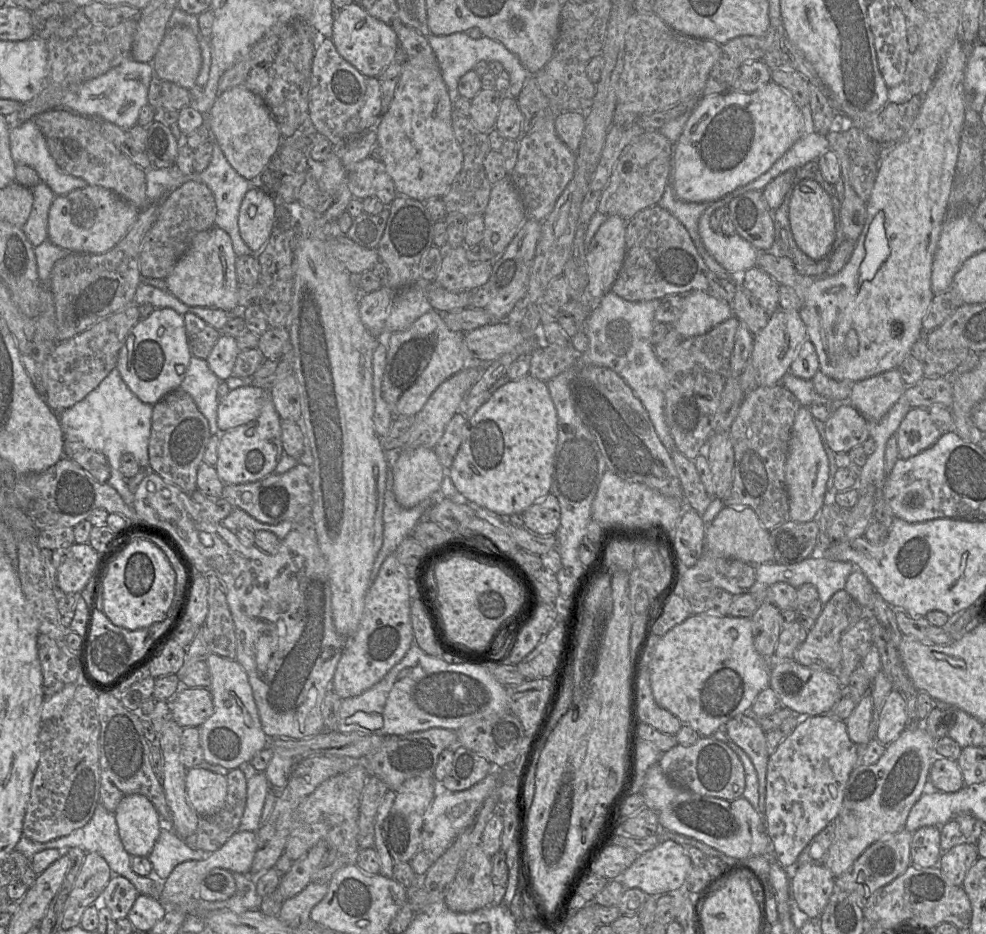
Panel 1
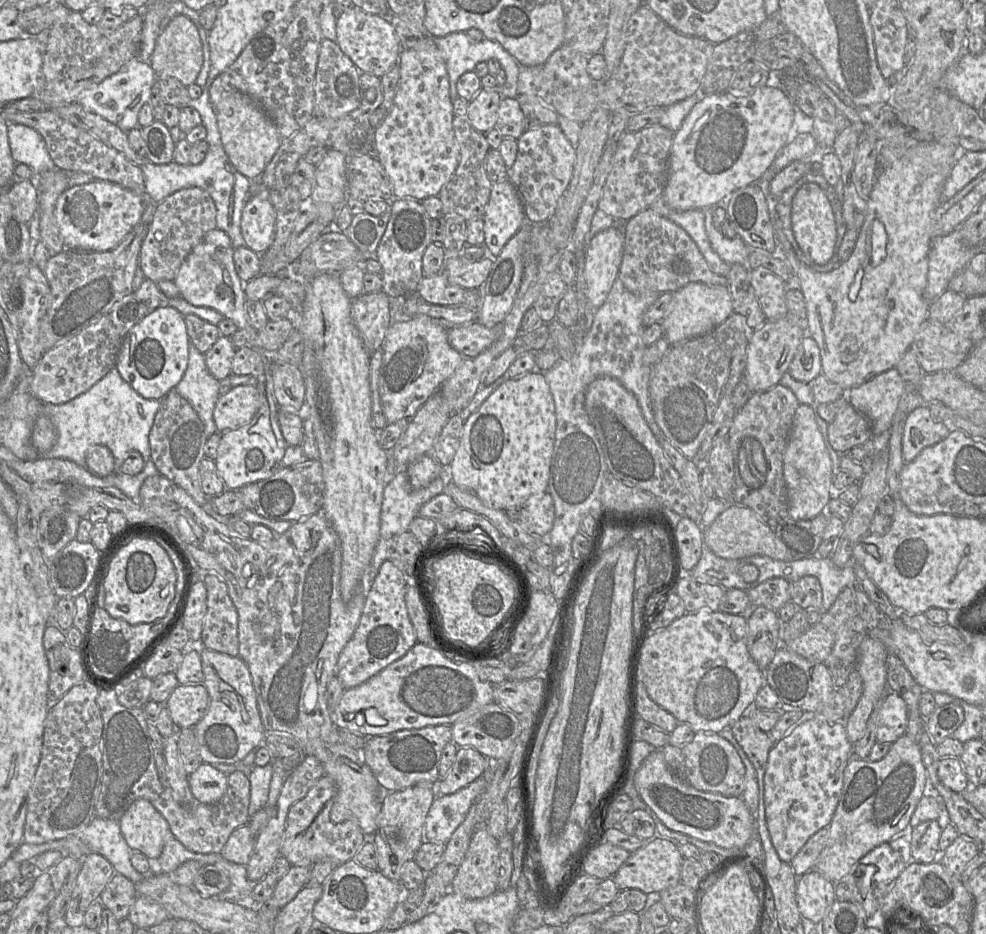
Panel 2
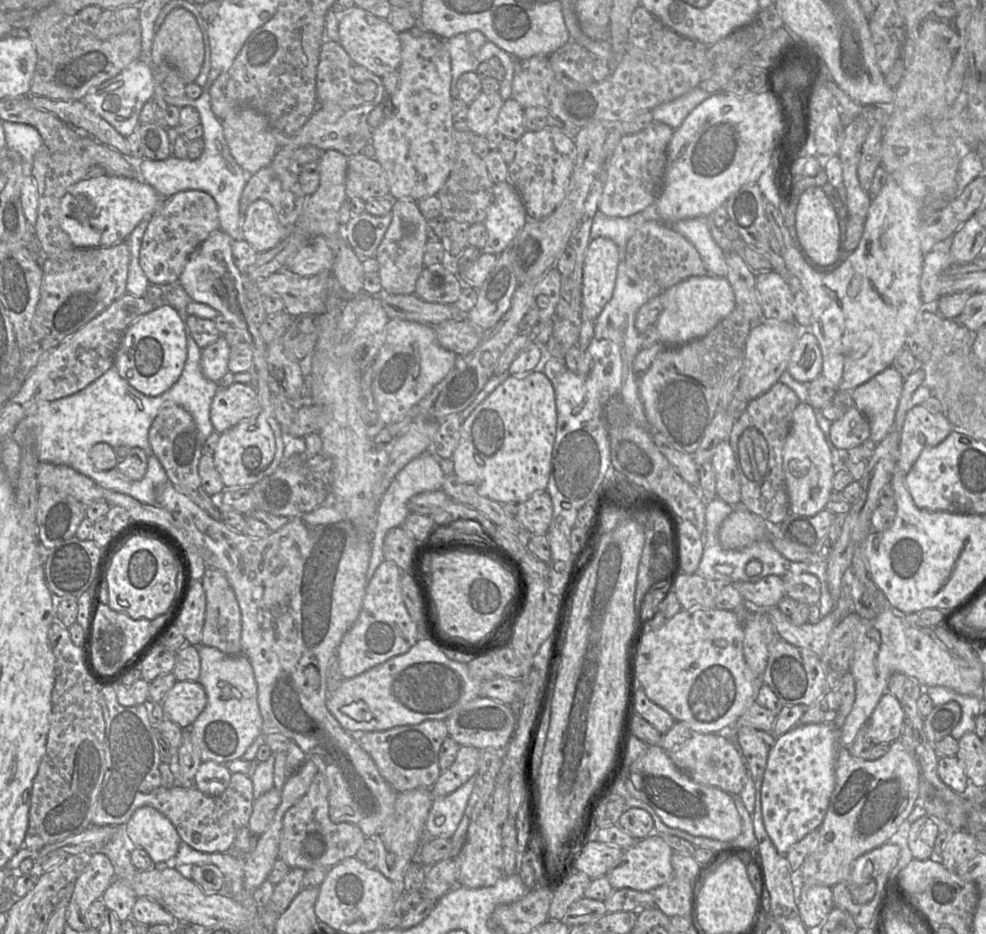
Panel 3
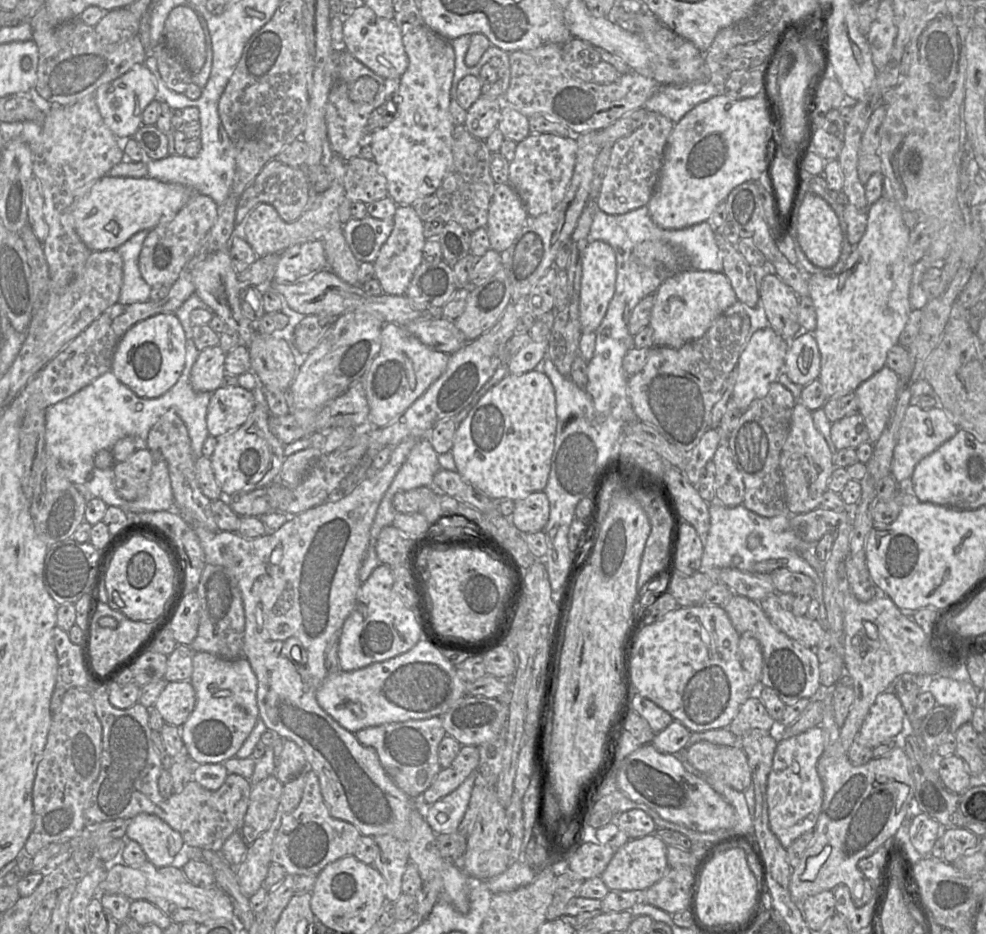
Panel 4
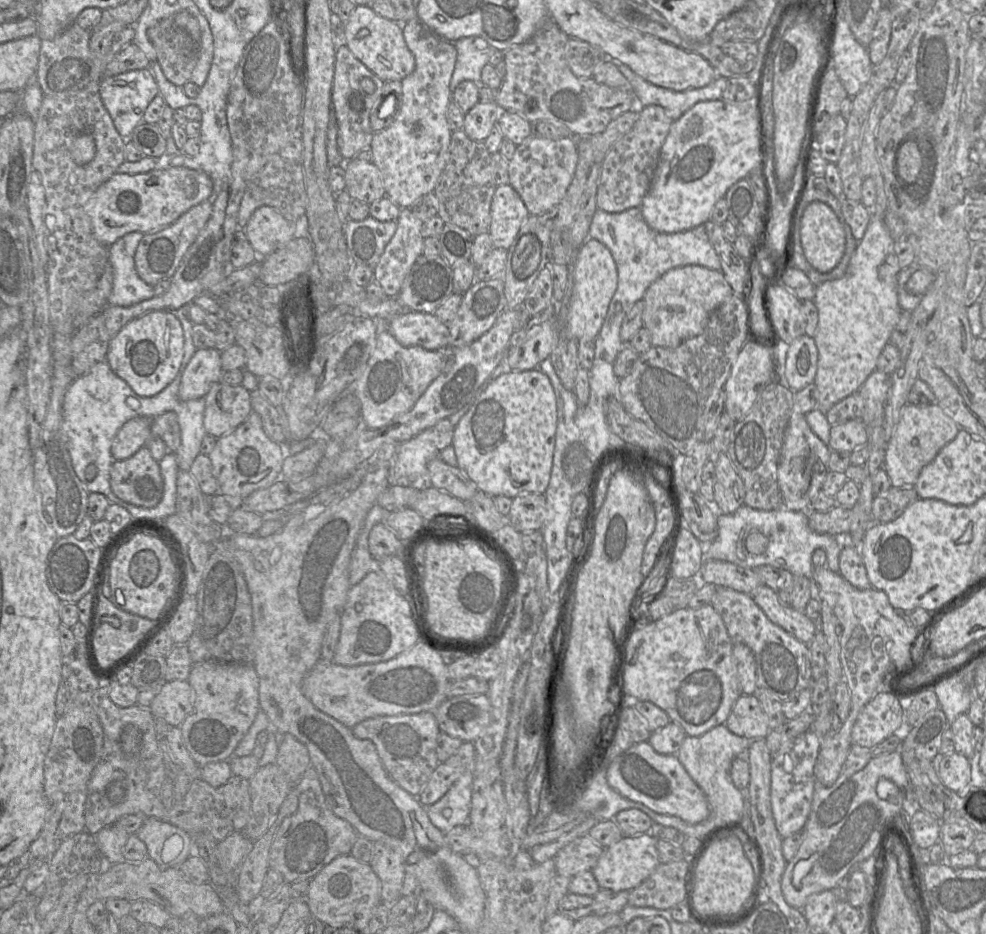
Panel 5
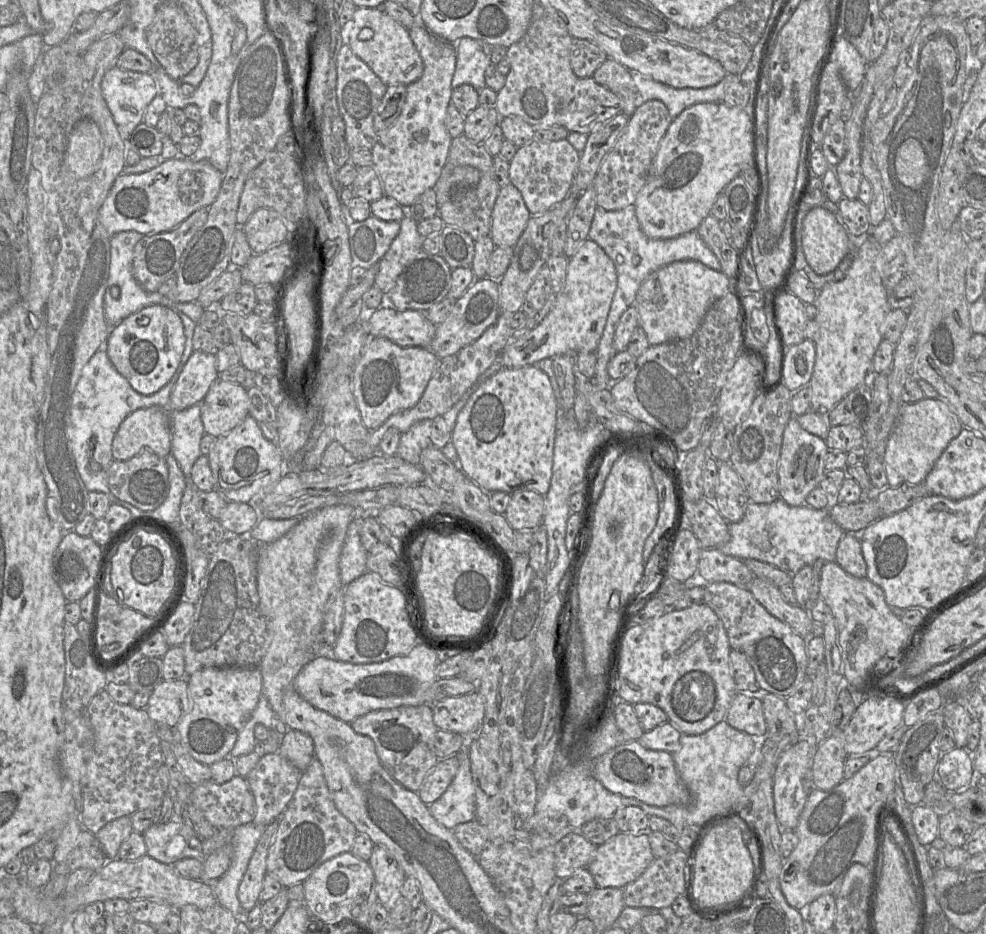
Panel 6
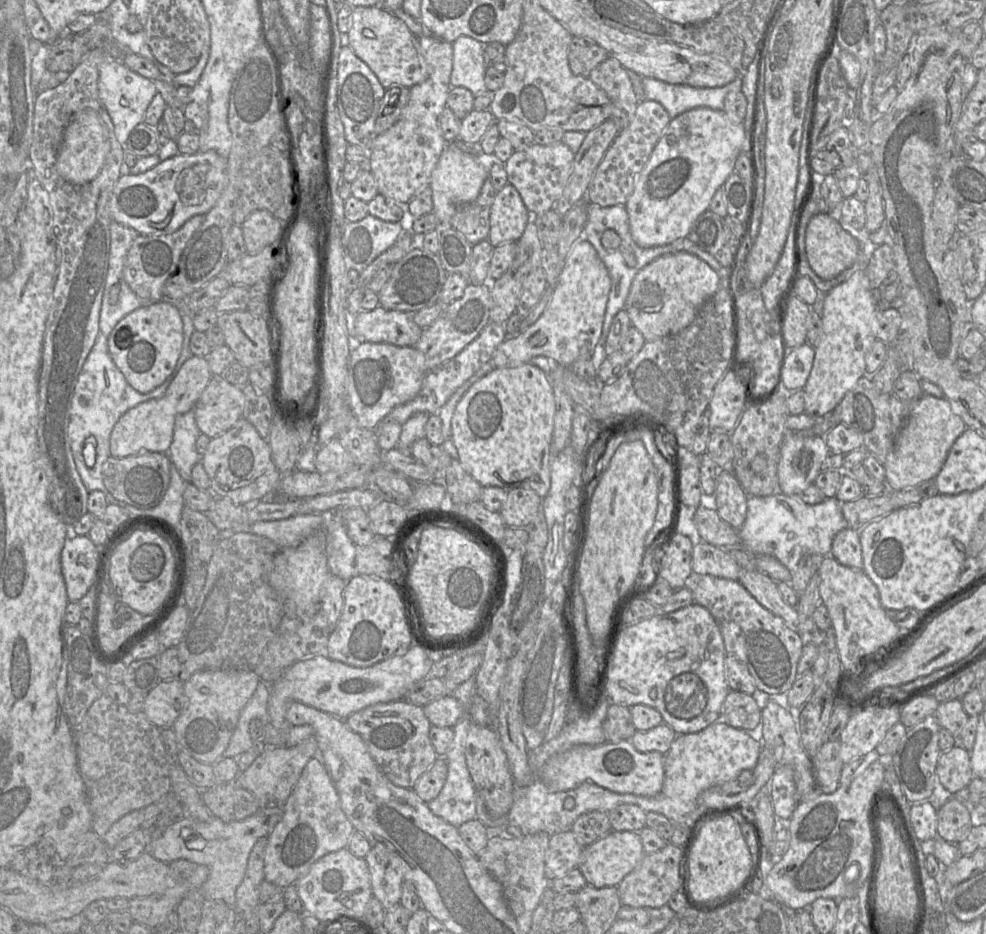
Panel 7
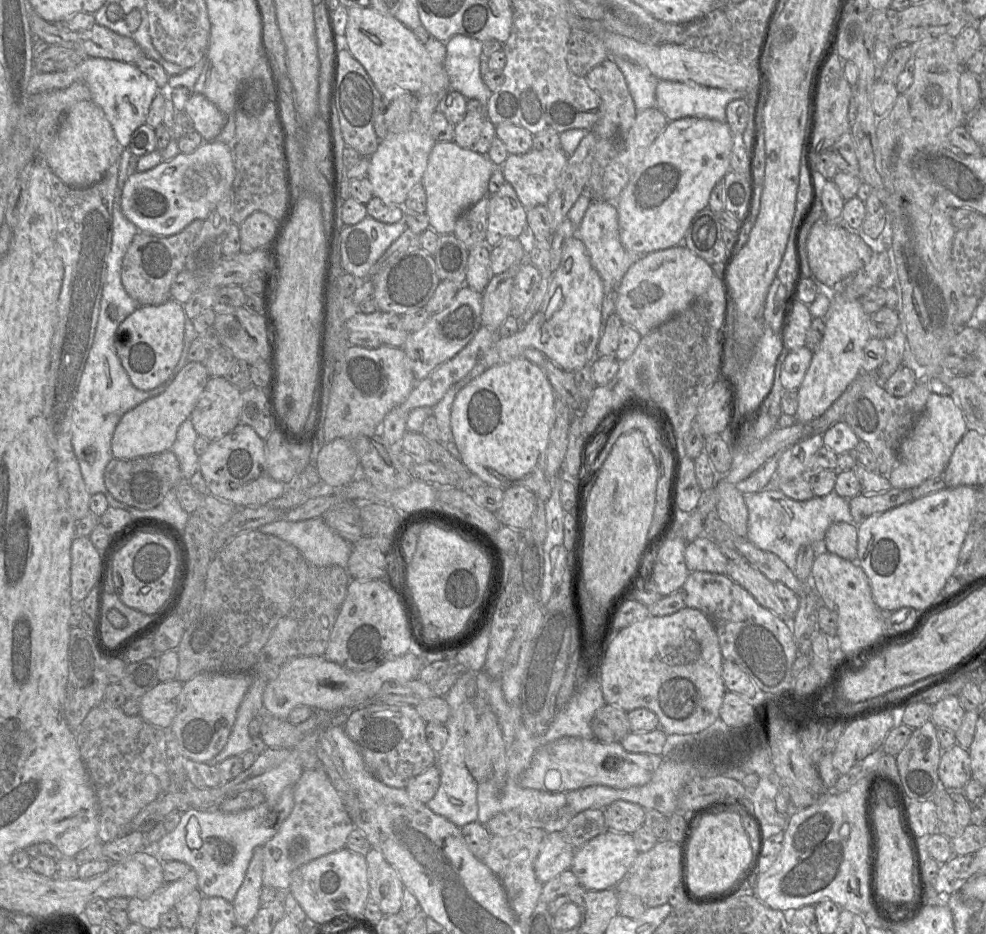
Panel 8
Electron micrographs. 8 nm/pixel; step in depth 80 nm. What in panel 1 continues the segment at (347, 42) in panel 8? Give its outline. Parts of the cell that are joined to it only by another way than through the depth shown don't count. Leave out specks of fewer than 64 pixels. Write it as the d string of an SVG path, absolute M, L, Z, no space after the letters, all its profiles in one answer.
M352 2L334 20L331 36L339 54L366 77L378 77L394 60L400 47L394 28Z

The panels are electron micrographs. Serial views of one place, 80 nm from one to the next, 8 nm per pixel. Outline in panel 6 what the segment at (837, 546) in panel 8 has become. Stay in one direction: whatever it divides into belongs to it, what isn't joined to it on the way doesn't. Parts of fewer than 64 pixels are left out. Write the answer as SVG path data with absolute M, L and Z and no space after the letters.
M845 532L837 550L835 562L848 574L857 578L867 577L867 566L858 536Z

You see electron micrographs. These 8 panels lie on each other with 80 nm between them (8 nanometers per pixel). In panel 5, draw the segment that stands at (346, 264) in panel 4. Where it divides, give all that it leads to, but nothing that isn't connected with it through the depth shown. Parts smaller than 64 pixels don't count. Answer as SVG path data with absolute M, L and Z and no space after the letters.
M266 205L257 208L247 224L239 229L243 229L246 238L259 257L266 257L272 254L294 237L308 237L305 214L300 220L290 222L286 220L276 208Z

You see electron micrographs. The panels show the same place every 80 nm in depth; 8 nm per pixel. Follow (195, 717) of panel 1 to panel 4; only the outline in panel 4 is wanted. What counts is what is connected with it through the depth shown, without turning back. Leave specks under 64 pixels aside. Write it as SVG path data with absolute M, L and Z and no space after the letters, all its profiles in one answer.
M188 681L168 682L154 708L160 712L165 722L181 727L190 717L196 705L196 691Z

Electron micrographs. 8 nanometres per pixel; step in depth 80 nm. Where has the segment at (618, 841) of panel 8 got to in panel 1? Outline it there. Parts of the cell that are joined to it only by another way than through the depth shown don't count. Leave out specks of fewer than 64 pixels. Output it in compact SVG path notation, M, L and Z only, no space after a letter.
M665 840L637 857L622 874L622 884L625 889L638 888L647 895L663 895L683 888L692 867L685 847L673 840Z

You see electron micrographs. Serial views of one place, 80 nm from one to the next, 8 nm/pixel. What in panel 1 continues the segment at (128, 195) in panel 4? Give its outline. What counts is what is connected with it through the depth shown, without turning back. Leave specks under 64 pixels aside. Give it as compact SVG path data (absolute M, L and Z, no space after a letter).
M87 185L55 196L48 212L48 240L76 253L102 254L112 249L136 222L140 210L117 193Z

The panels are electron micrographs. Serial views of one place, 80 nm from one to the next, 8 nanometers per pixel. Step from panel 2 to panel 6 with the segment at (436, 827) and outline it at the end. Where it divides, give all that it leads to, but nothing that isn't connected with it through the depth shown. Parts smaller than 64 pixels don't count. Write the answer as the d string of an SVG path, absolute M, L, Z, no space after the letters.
M468 737L466 746L456 755L459 759L456 776L441 797L428 805L435 820L450 830L458 824L476 818L475 787L468 754Z

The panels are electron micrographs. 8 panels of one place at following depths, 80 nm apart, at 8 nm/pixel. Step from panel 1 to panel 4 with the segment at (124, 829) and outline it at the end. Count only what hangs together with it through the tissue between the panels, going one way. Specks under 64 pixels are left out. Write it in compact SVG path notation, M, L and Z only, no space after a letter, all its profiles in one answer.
M139 813L131 819L125 837L136 841L157 868L174 866L183 869L190 860L182 856L185 841L180 833L154 814Z

